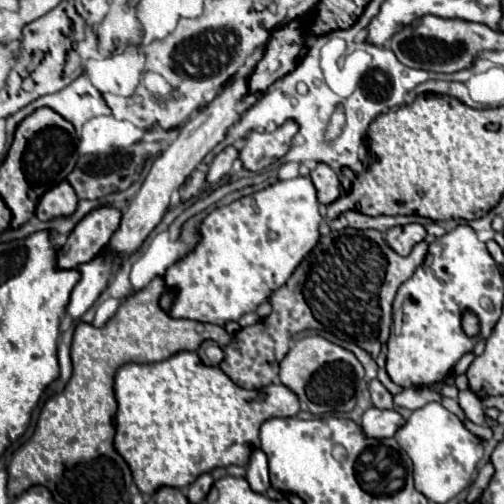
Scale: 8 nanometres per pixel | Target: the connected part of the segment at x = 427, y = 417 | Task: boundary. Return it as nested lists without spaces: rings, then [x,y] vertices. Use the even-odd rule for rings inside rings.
[[[428,403],[422,409],[412,411],[410,419],[394,439],[402,445],[414,463],[414,485],[416,489],[434,503],[446,503],[456,497],[464,487],[470,485],[476,465],[484,455],[482,441],[472,435],[464,423],[440,403]]]

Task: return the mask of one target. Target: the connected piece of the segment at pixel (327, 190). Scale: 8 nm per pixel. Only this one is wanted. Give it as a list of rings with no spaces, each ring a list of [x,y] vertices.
[[[318,163],[312,171],[310,171],[310,179],[318,191],[318,201],[328,205],[334,199],[338,199],[340,195],[340,181],[338,175],[334,173],[334,169],[330,169],[326,163]]]

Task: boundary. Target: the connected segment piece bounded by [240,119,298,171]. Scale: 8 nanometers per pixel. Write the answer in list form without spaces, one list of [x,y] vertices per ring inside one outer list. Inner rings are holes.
[[[292,119],[280,125],[272,133],[268,131],[250,133],[244,149],[240,151],[242,165],[250,171],[262,171],[278,163],[292,149],[292,139],[296,133],[298,133],[298,123]]]

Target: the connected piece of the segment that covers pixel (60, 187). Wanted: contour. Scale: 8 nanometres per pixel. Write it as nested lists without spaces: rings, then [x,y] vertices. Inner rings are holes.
[[[60,181],[50,191],[46,191],[36,207],[36,217],[40,221],[48,221],[52,217],[70,215],[76,209],[76,193],[68,181]]]

